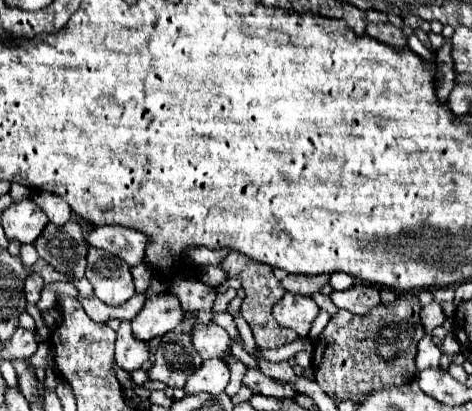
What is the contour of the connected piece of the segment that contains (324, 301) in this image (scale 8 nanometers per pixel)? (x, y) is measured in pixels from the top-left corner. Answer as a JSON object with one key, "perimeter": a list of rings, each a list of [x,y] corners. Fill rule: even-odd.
{"perimeter":[[[316,293],[316,295],[312,295],[312,299],[316,301],[316,305],[320,307],[320,309],[324,309],[324,311],[328,311],[330,315],[334,315],[334,313],[338,313],[338,307],[332,303],[332,299],[328,297],[328,295],[324,295],[324,293]]]}

